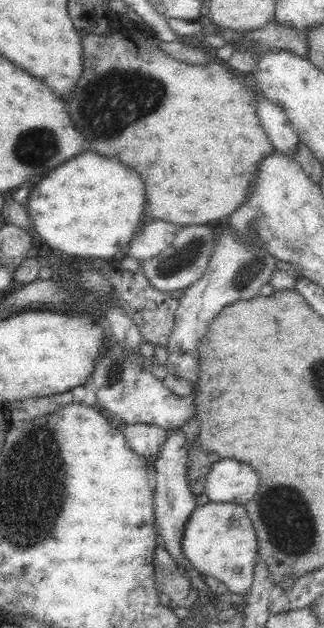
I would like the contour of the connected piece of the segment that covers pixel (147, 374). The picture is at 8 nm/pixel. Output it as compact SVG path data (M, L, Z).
M108 331L107 342L94 360L91 376L97 399L97 407L114 413L122 419L124 426L146 424L158 425L164 429L182 427L190 417L195 416L194 398L178 397L170 393L150 371L144 368L144 356L140 350L128 350L122 346L116 336Z

